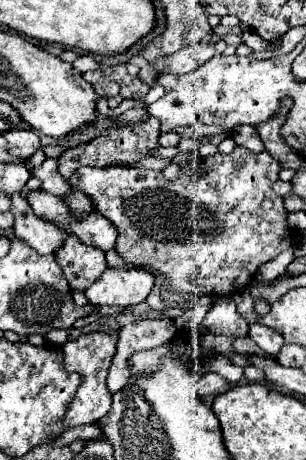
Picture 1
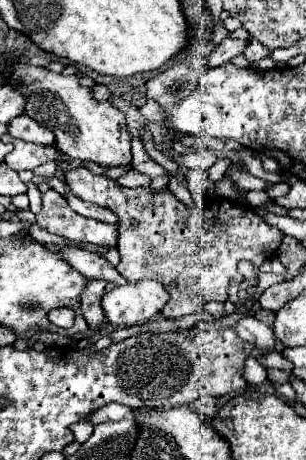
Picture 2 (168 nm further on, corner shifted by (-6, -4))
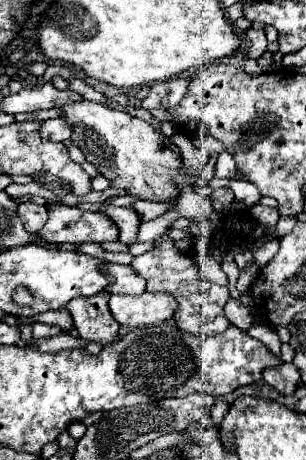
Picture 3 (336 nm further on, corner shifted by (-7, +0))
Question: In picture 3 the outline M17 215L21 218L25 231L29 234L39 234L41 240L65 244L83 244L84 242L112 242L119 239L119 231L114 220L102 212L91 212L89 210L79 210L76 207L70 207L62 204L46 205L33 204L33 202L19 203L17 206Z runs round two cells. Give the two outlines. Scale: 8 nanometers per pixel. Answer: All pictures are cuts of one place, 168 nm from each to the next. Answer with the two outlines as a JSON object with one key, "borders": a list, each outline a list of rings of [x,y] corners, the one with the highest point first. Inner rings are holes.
{"borders":[[[[33,202],[19,203],[17,206],[17,215],[21,218],[25,231],[29,234],[37,234],[45,226],[48,219],[46,205],[33,204]]],[[[62,204],[47,207],[48,219],[39,230],[41,240],[65,244],[112,242],[119,239],[114,220],[102,212],[79,210]]]]}

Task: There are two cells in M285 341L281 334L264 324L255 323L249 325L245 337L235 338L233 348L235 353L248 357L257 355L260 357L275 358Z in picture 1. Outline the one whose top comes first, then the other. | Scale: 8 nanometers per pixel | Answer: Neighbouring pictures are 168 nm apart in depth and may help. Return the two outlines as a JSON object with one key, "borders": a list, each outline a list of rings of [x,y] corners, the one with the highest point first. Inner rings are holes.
{"borders":[[[[260,323],[250,324],[247,335],[256,342],[257,346],[263,350],[267,357],[271,358],[277,356],[278,351],[285,343],[281,334],[275,332],[273,328]]],[[[248,335],[245,337],[235,338],[233,341],[233,348],[235,353],[241,354],[241,356],[248,357],[250,355],[257,355],[260,357],[265,357],[265,353],[261,348],[259,348]]]]}

